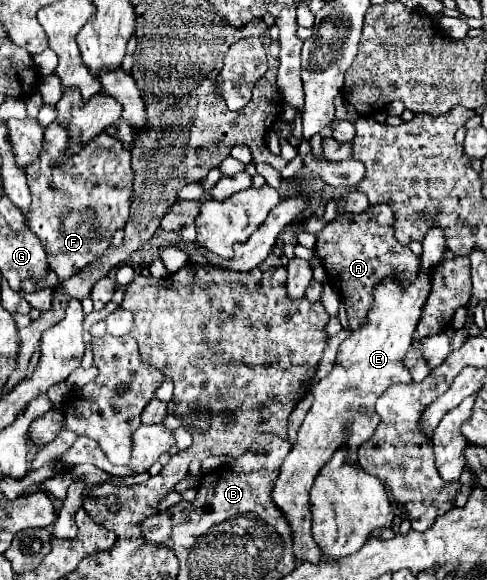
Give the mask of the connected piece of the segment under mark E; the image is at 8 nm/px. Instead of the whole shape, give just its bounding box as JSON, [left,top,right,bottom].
[272,227,444,561]

